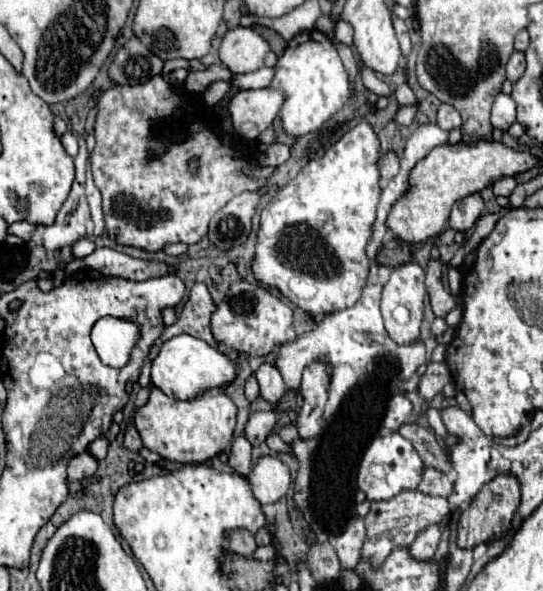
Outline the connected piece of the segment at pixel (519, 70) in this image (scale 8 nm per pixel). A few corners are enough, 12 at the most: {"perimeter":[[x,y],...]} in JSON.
{"perimeter":[[513,51],[507,79],[515,83],[525,71],[525,53]]}

